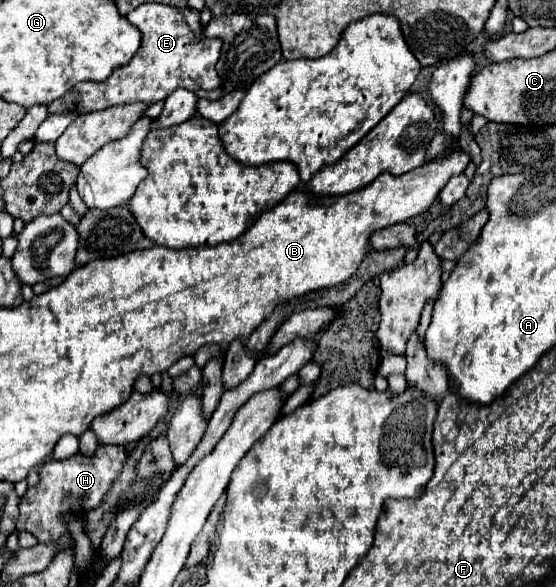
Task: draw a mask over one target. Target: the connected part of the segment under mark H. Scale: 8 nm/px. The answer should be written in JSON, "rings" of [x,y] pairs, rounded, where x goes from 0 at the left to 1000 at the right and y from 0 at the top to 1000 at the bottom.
{"rings":[[[209,758],[176,761],[165,782],[137,772],[119,785],[101,785],[101,782],[83,785],[72,796],[72,823],[65,830],[50,830],[47,836],[50,850],[43,843],[43,850],[36,853],[36,881],[29,901],[58,908],[72,925],[90,918],[108,918],[108,911],[119,908],[115,877],[155,874],[158,867],[173,864],[191,843],[194,826],[219,802],[223,789],[227,789],[223,761],[209,761]]]}

